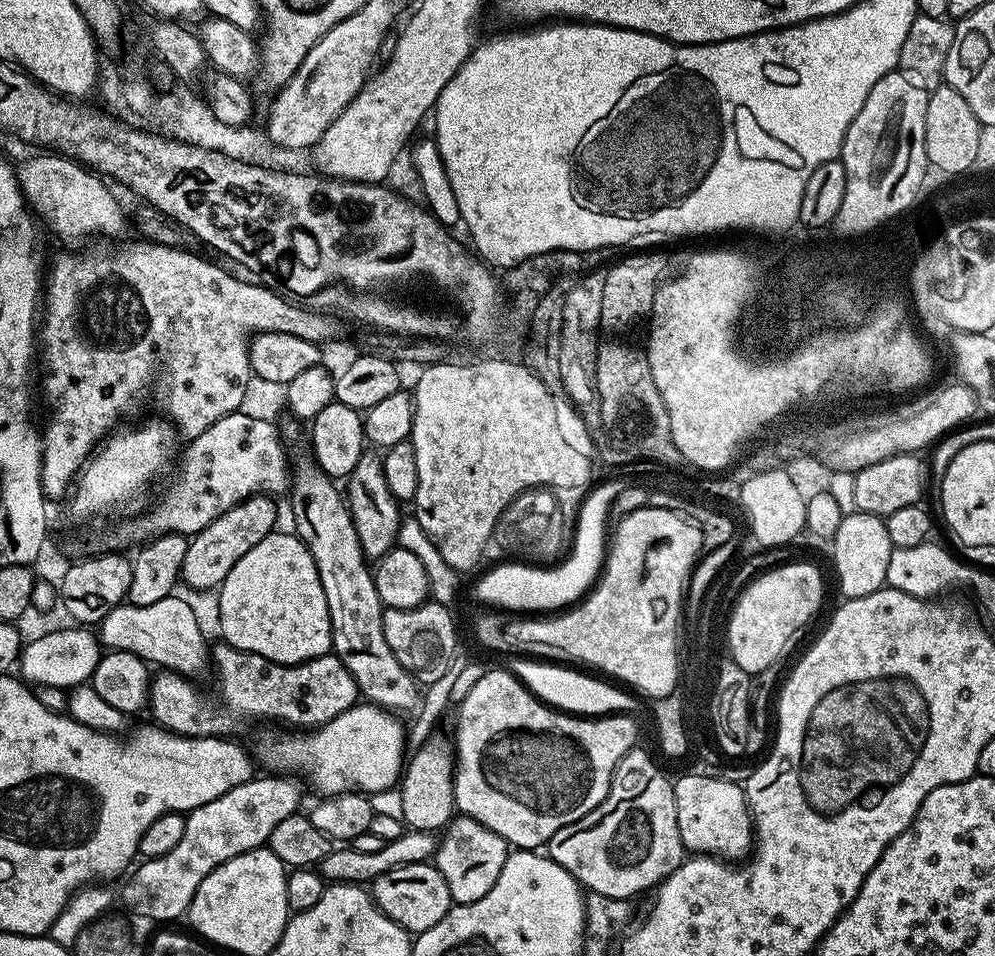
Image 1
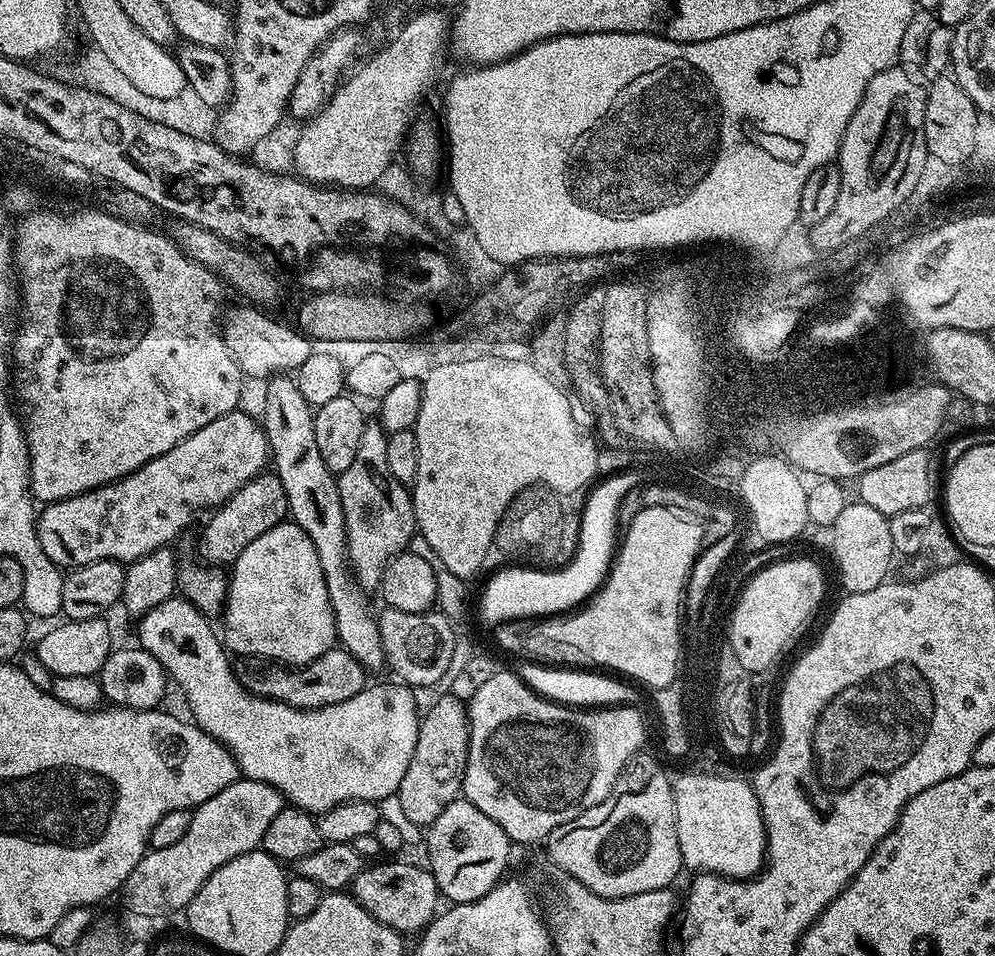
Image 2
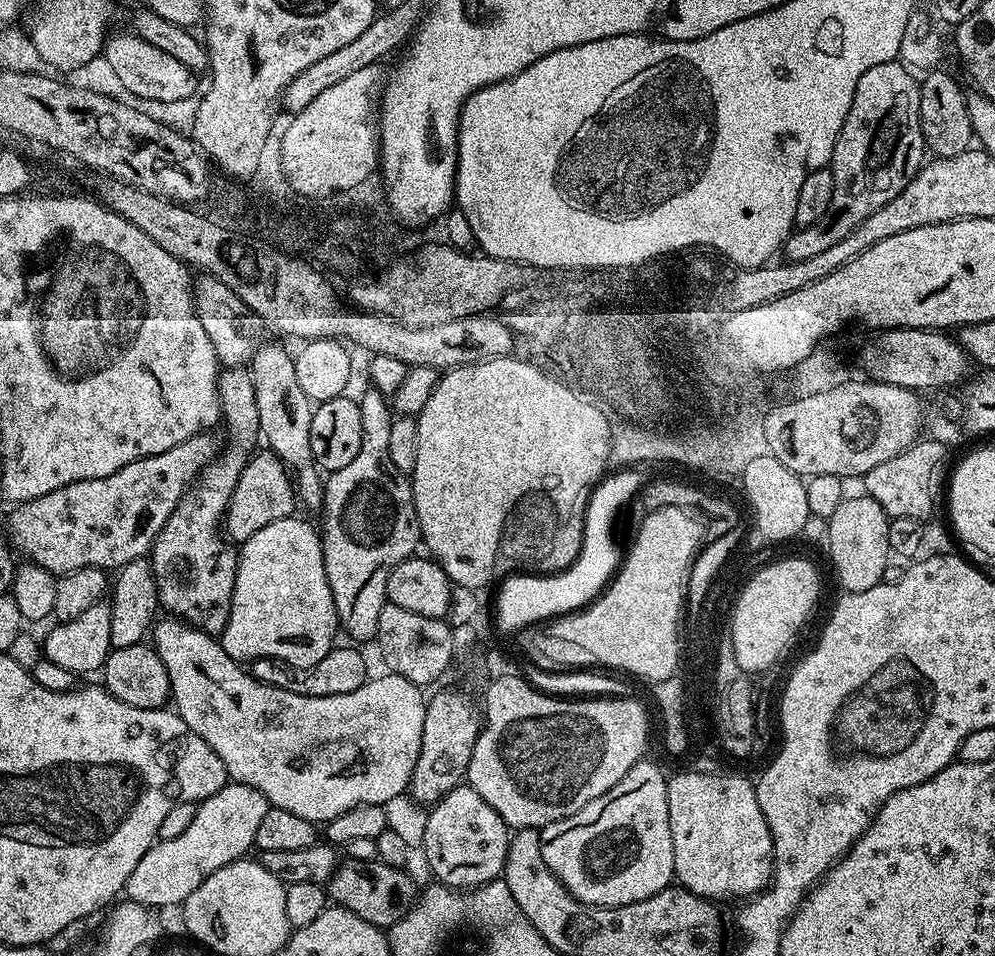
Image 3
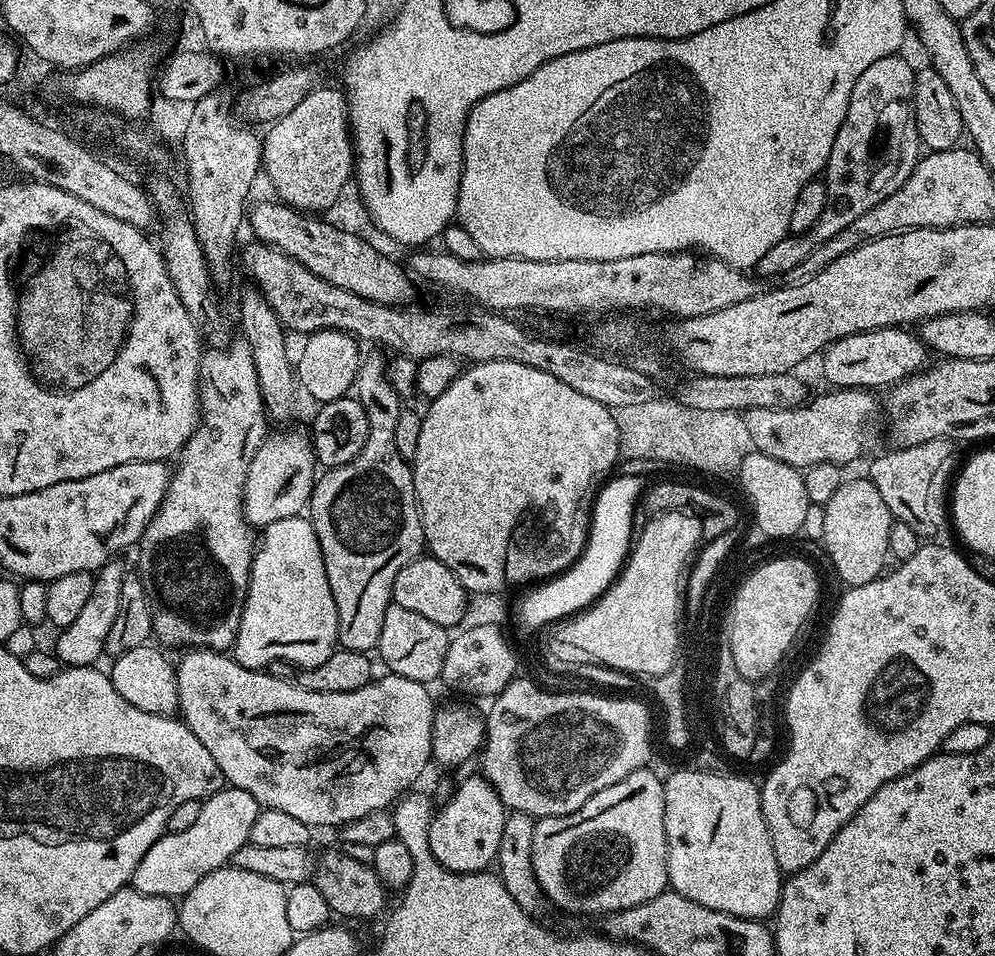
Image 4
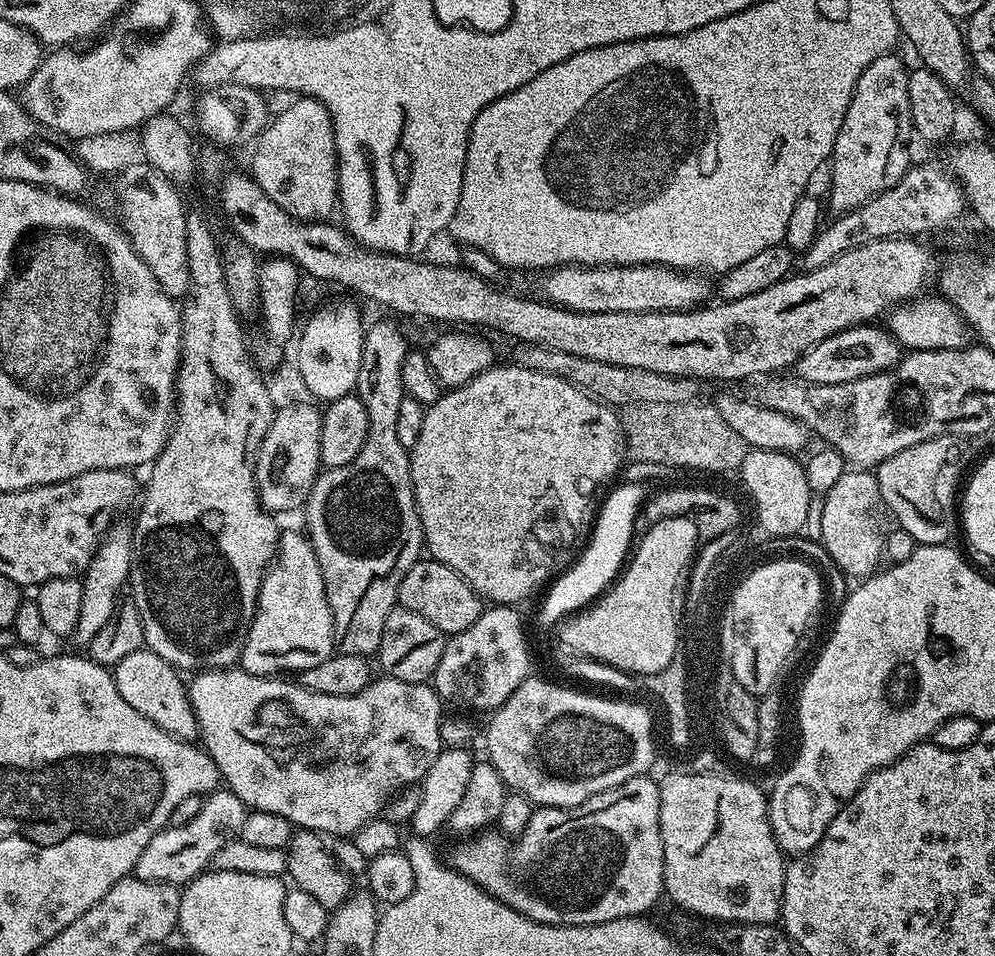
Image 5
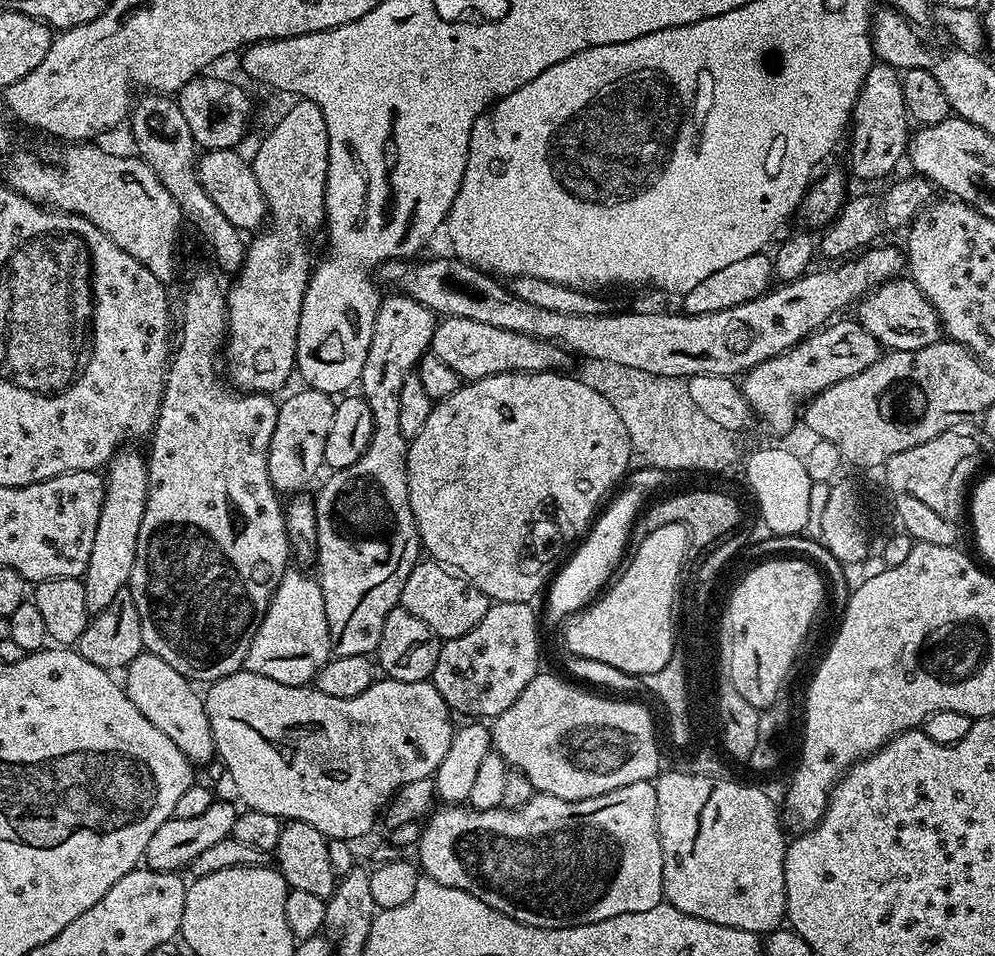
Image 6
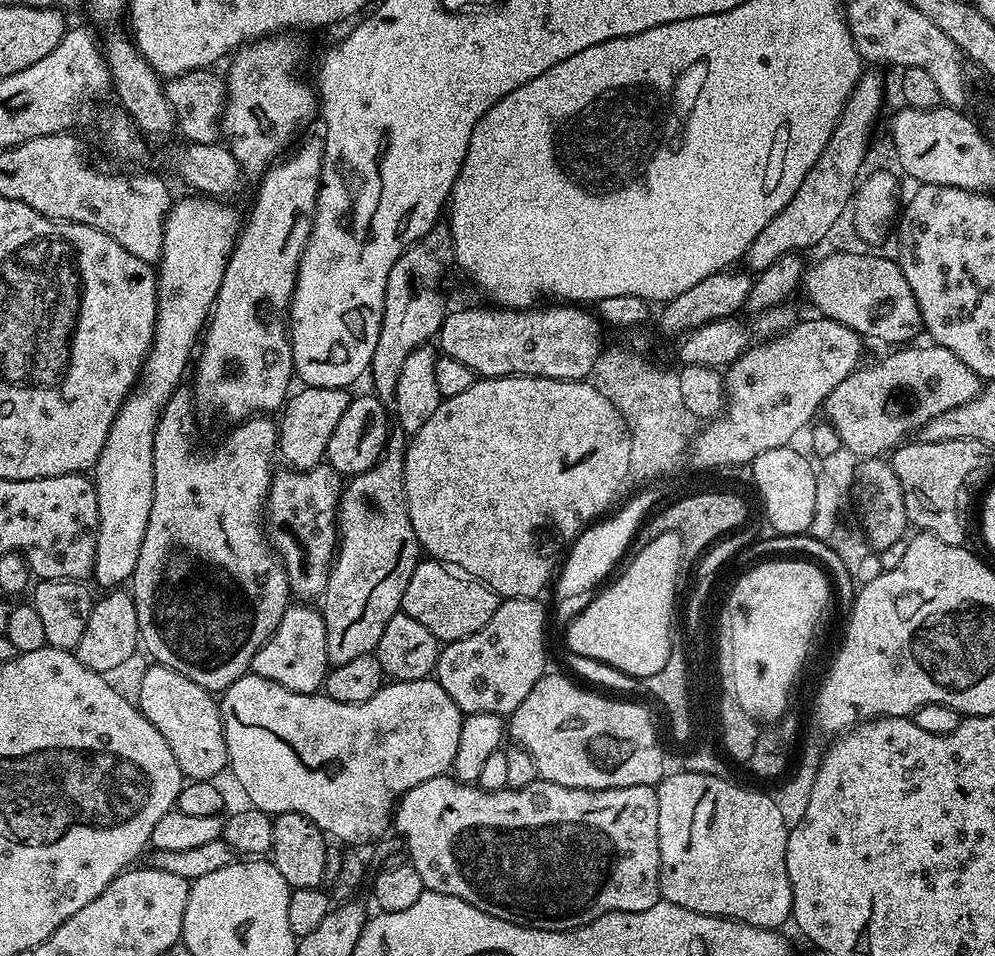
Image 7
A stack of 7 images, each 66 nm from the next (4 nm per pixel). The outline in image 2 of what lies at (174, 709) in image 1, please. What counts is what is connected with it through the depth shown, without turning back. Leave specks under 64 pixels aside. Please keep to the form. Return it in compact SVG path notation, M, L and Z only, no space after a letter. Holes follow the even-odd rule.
M333 646L317 660L311 660L303 666L268 666L268 669L250 684L256 695L270 700L281 700L295 708L321 708L338 702L346 702L346 698L354 698L370 683L369 673L364 665L354 658L346 649Z

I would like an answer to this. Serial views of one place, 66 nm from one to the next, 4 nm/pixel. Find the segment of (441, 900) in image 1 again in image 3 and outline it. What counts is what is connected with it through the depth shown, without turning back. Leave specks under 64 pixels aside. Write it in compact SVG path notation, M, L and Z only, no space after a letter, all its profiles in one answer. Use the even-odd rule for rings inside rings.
M378 858L375 860L345 859L337 868L336 873L329 878L326 891L329 901L333 905L350 910L358 914L367 924L375 928L389 929L406 915L418 899L418 887L407 876L404 868L395 868L383 864Z

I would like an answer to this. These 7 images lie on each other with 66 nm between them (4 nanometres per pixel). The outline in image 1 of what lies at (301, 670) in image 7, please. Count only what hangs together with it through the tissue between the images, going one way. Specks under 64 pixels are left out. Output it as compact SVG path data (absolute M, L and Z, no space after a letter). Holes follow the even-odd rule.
M273 530L258 546L246 550L226 574L218 589L220 595L220 632L223 643L238 650L262 654L276 664L305 664L332 652L332 623L326 606L326 590L318 578L318 566L307 546L291 531Z

